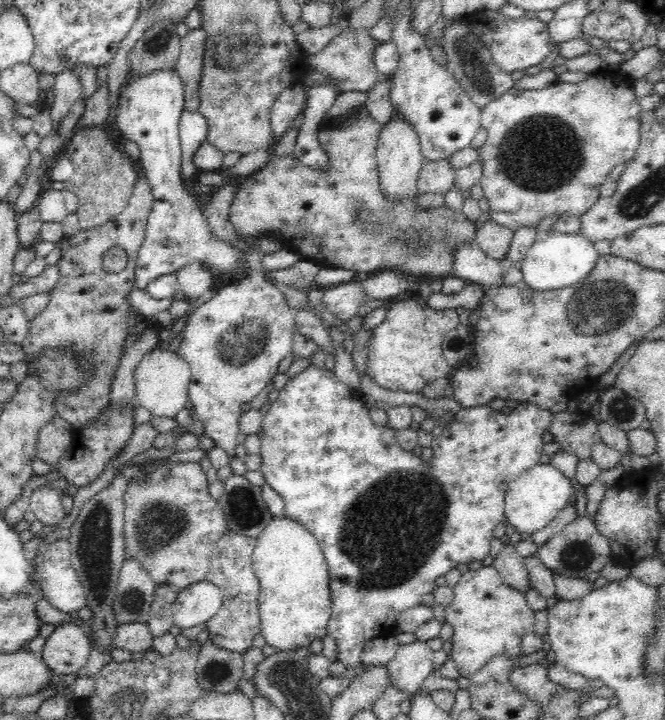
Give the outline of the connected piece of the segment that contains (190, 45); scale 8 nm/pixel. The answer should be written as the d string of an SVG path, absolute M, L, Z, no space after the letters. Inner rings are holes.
M201 28L189 30L186 36L181 38L181 52L175 67L183 82L185 108L192 112L196 112L200 106L198 86L203 72L206 37Z

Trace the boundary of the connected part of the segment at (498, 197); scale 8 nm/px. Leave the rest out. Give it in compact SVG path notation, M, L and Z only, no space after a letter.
M619 70L614 76L594 72L578 83L559 81L537 90L512 87L480 109L480 126L488 132L485 144L477 148L484 163L480 185L488 199L490 220L516 232L521 226L537 225L548 214L582 216L596 203L599 186L615 166L634 156L640 142L641 106L631 84Z

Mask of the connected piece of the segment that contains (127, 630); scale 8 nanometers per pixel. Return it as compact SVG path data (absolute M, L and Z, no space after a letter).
M129 622L118 625L111 638L113 648L122 648L128 652L144 652L152 648L154 635L150 627L143 622Z

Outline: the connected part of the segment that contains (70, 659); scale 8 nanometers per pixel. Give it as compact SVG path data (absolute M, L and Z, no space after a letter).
M75 623L56 625L56 630L45 640L42 657L57 675L76 675L90 656L90 639Z

